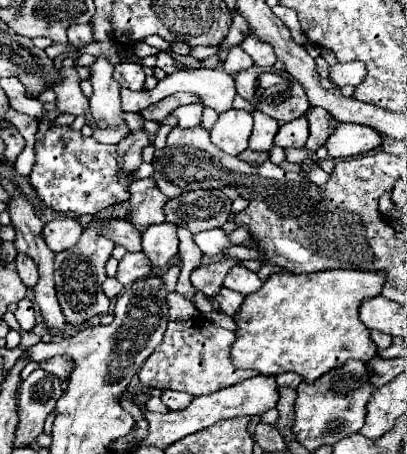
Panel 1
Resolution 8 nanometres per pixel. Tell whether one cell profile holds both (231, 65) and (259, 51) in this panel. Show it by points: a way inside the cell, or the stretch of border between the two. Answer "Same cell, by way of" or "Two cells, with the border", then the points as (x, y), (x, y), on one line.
Two cells, with the border (241, 45), (241, 48), (243, 48), (243, 50), (247, 52), (247, 54), (249, 54), (249, 56), (251, 56), (251, 58), (254, 60), (254, 65)

